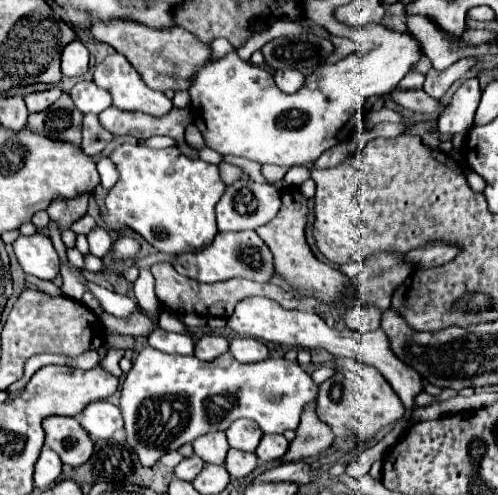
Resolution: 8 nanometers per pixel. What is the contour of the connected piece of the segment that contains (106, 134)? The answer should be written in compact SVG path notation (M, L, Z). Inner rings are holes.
M94 113L84 115L84 123L82 123L82 149L84 149L86 155L90 155L90 157L100 155L104 151L104 147L112 139L114 139L114 135L100 125L98 115L94 115Z

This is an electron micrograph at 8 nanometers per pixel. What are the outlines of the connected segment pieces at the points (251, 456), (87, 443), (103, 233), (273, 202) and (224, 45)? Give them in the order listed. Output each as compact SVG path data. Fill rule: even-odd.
M230 449L224 467L230 473L230 477L242 479L242 477L246 477L254 471L256 461L258 461L256 453L244 453L244 451L238 451L238 449Z
M46 417L42 421L42 429L46 433L44 445L58 453L60 461L70 467L78 467L86 463L92 455L92 441L80 429L76 417Z
M96 227L88 235L88 243L90 243L90 253L94 253L100 259L104 259L111 248L111 232L108 229L104 229L104 227Z
M246 177L234 181L226 187L224 195L220 197L216 205L216 219L218 219L218 231L244 231L244 229L256 229L276 217L280 211L280 193L272 185L260 185Z
M218 37L218 39L212 41L212 57L214 57L214 59L220 59L220 57L224 57L224 55L230 53L230 51L232 51L232 45L230 45L228 39Z

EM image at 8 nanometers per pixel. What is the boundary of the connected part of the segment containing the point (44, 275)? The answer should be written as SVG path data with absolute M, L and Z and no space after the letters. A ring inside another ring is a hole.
M36 233L32 237L18 237L14 241L14 253L26 275L52 281L60 273L58 253L52 241L42 233Z

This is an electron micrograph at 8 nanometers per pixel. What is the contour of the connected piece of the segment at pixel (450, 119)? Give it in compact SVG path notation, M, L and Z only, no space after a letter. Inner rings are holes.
M468 79L458 87L452 95L452 101L444 107L440 117L436 119L438 131L442 133L468 133L474 121L474 113L480 103L480 85L478 79Z

